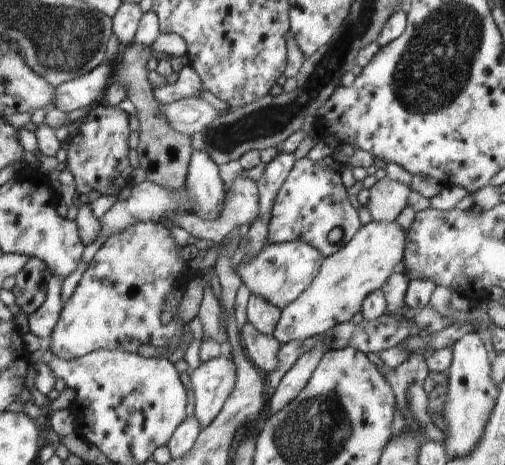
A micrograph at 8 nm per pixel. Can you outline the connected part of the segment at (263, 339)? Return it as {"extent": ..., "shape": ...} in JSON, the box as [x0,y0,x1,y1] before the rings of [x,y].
{"extent":[240,321,280,372],"shape":[[[249,321],[240,331],[242,345],[248,359],[260,372],[269,372],[277,369],[277,355],[280,343],[274,336],[259,333]]]}

